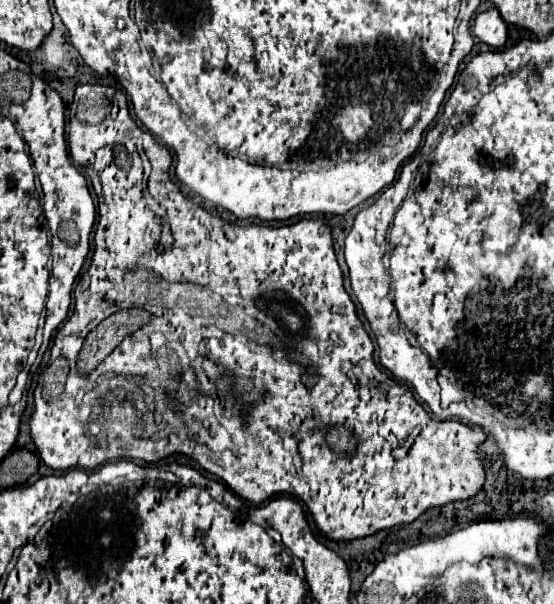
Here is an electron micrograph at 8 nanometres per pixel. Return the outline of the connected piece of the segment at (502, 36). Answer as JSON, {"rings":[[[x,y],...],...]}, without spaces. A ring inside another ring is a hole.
{"rings":[[[490,8],[476,16],[474,34],[486,44],[490,44],[494,48],[502,48],[508,38],[508,28],[506,28],[506,22],[502,20],[500,12],[496,8]]]}

